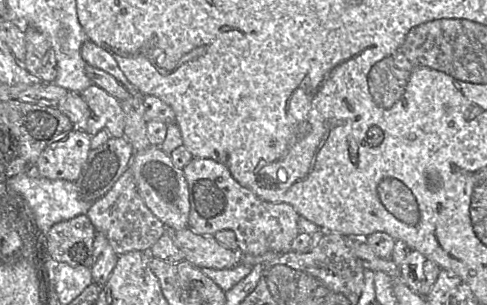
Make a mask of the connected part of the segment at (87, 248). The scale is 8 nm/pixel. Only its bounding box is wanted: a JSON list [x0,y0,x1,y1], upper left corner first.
[47,215,96,268]

